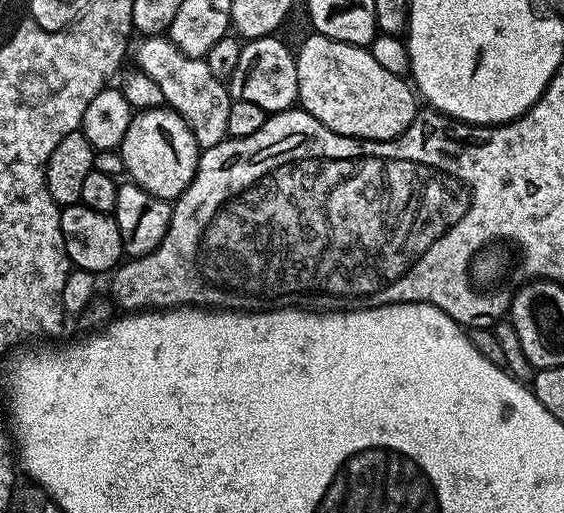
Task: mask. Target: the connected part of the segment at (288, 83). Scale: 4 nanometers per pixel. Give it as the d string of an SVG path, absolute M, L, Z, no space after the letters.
M276 35L247 40L243 44L232 75L226 80L226 86L233 99L250 101L261 107L265 113L289 110L300 98L293 48L288 48Z

